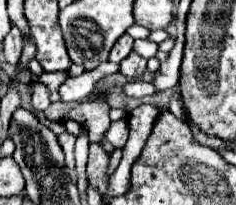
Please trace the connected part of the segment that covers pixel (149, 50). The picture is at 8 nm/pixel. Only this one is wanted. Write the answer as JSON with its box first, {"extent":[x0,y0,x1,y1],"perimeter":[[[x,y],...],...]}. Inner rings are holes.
{"extent":[135,39,157,59],"perimeter":[[[135,39],[135,51],[141,55],[141,57],[145,57],[145,59],[149,59],[149,57],[155,57],[155,53],[157,53],[157,43],[153,43],[153,41],[149,41],[149,39]]]}

